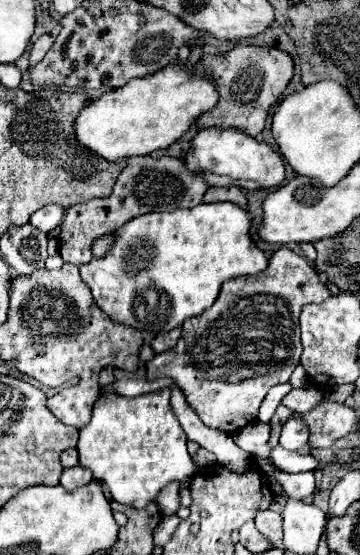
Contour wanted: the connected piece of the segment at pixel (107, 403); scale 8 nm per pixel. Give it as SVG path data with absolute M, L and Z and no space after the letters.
M168 389L140 397L100 393L90 423L80 429L78 455L80 465L94 473L114 501L136 509L154 501L170 481L190 483L196 475L196 465L186 451L186 433L170 409Z

